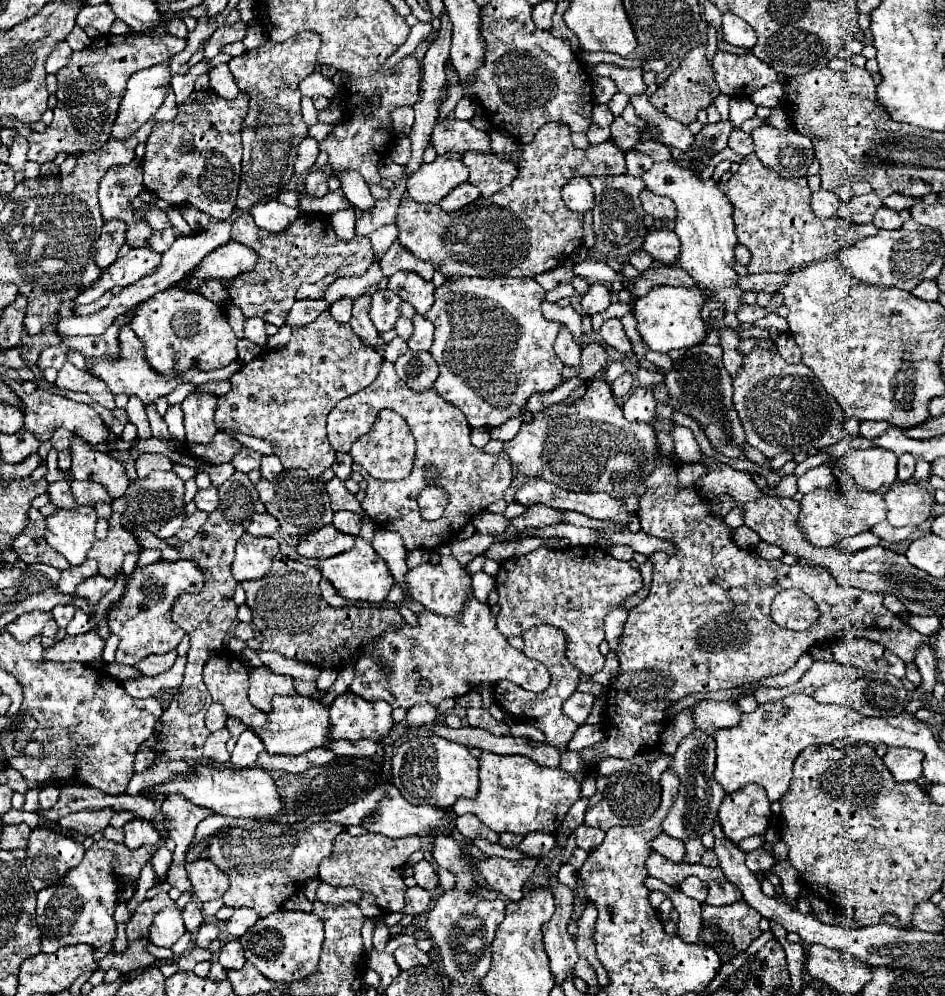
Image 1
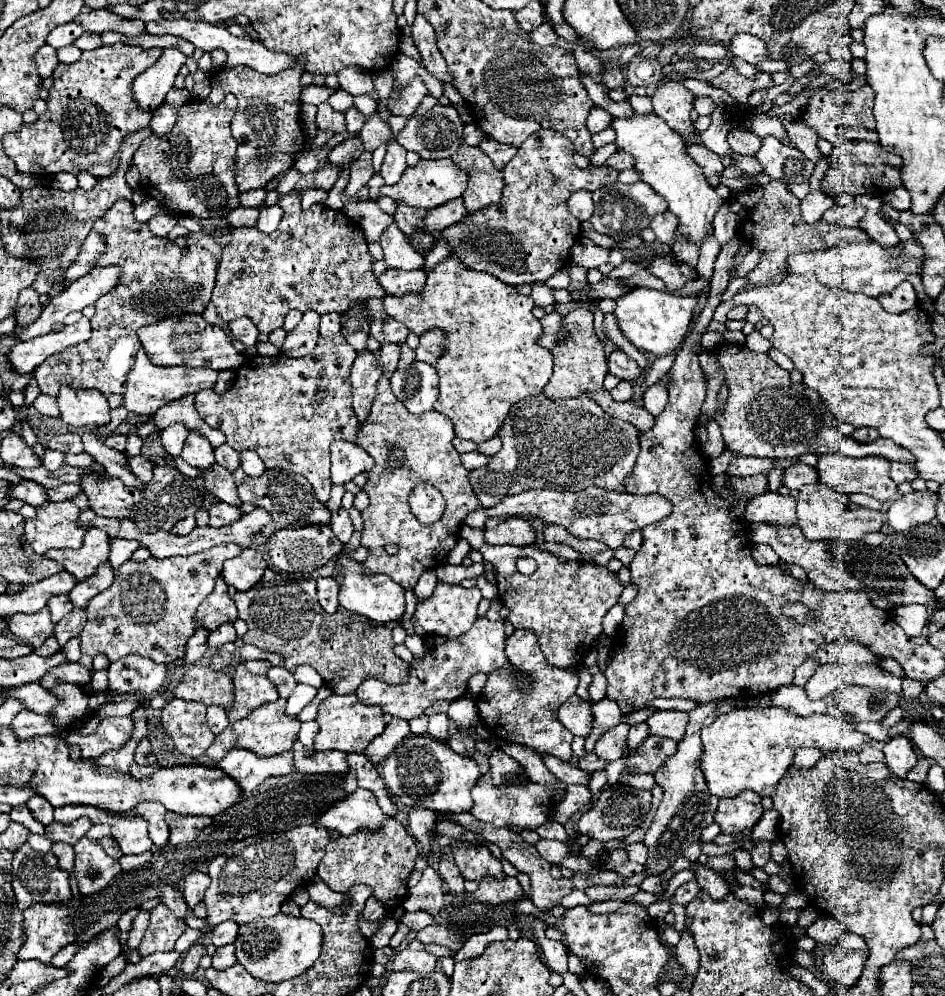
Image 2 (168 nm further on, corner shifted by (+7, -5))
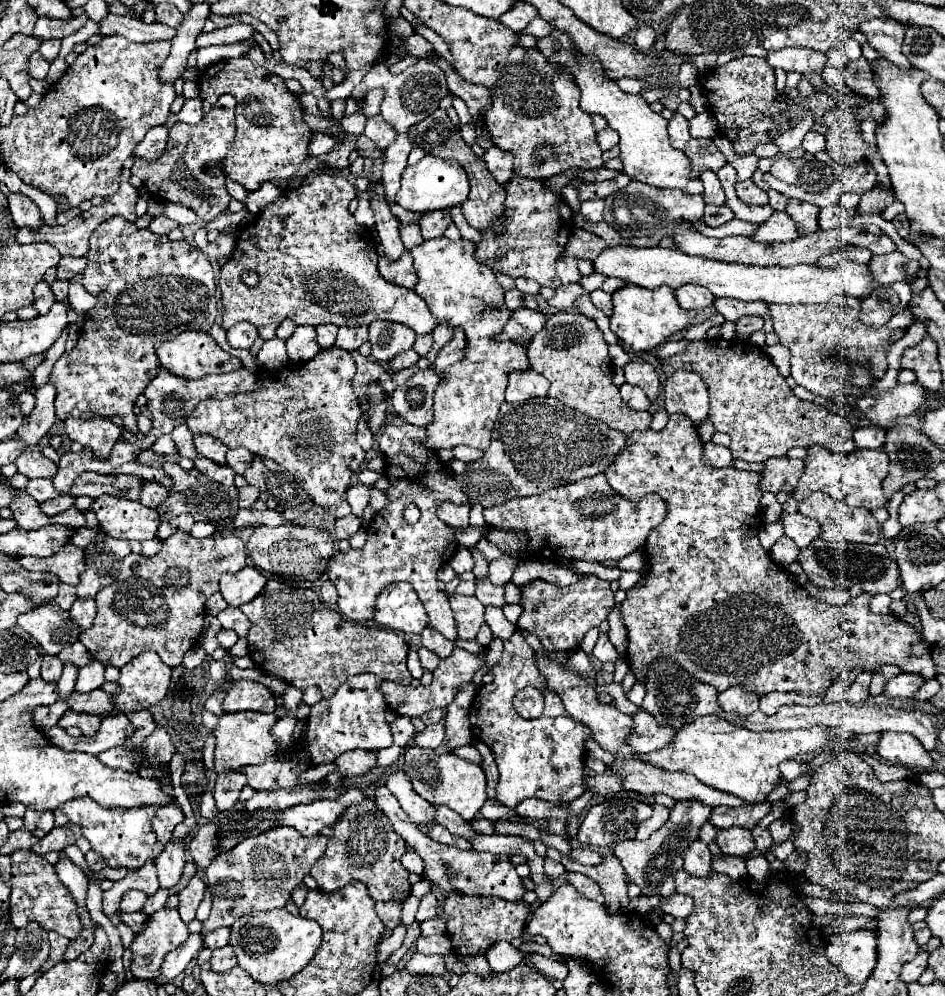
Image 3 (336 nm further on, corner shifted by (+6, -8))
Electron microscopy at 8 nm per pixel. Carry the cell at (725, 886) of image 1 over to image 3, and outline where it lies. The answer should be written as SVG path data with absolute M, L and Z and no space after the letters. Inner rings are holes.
M695 839L695 841L687 847L683 859L685 859L683 869L685 869L687 873L691 873L691 875L701 875L701 877L705 877L705 875L711 873L711 851L709 851L709 847L707 847L701 839Z

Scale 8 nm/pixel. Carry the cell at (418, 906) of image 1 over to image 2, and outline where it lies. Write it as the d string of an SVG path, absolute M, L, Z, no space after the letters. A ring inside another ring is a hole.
M418 910L418 912L404 912L402 918L400 918L400 924L404 924L404 926L408 926L410 930L418 932L418 930L422 930L424 926L434 924L434 918L432 918L428 912L424 912L424 910Z

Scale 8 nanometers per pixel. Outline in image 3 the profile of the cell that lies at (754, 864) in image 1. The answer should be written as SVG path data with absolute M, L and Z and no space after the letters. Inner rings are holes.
M753 827L751 829L751 833L753 833L753 837L755 837L755 843L757 843L757 849L759 851L767 851L771 845L773 845L773 839L771 839L771 833L769 833L769 829L763 829L763 827Z

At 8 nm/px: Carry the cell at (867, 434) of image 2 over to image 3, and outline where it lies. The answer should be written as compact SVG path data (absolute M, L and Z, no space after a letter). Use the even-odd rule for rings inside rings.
M859 427L855 429L855 445L859 449L881 449L885 443L885 429L883 427Z

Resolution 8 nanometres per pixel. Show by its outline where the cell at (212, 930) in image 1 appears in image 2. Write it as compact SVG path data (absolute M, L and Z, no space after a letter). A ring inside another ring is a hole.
M194 944L190 950L188 950L188 954L184 956L184 960L182 960L182 970L184 970L184 974L192 974L196 968L198 968L198 962L200 962L200 958L206 954L206 946L204 944Z

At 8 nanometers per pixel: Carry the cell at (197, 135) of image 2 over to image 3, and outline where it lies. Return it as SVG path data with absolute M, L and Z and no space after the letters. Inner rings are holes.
M221 95L217 105L203 117L197 125L175 123L169 127L167 149L157 161L135 159L131 173L137 175L149 189L151 197L157 201L181 203L197 213L203 221L213 221L217 215L227 211L231 195L225 189L225 173L219 163L225 159L235 139L235 99L231 95ZM211 163L215 167L205 169Z

